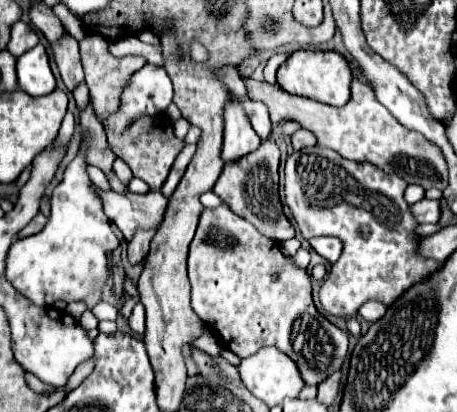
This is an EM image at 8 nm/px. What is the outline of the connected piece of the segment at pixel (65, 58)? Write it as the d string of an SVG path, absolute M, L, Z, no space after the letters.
M66 33L66 39L60 41L60 45L52 45L52 49L54 49L54 59L56 59L64 85L68 87L68 91L74 91L80 83L84 83L78 41Z

